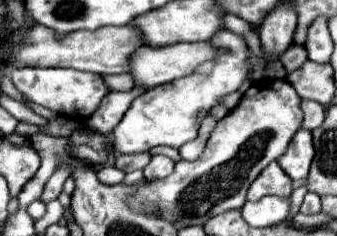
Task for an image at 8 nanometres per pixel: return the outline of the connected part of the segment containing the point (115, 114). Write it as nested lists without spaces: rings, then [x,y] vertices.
[[[135,86],[131,92],[111,92],[103,98],[101,106],[97,108],[97,112],[87,118],[86,124],[88,128],[93,128],[95,132],[101,132],[108,135],[113,126],[117,126],[121,122],[121,116],[125,114],[125,108],[129,108],[131,100],[139,94],[143,94],[147,88],[145,86]]]

